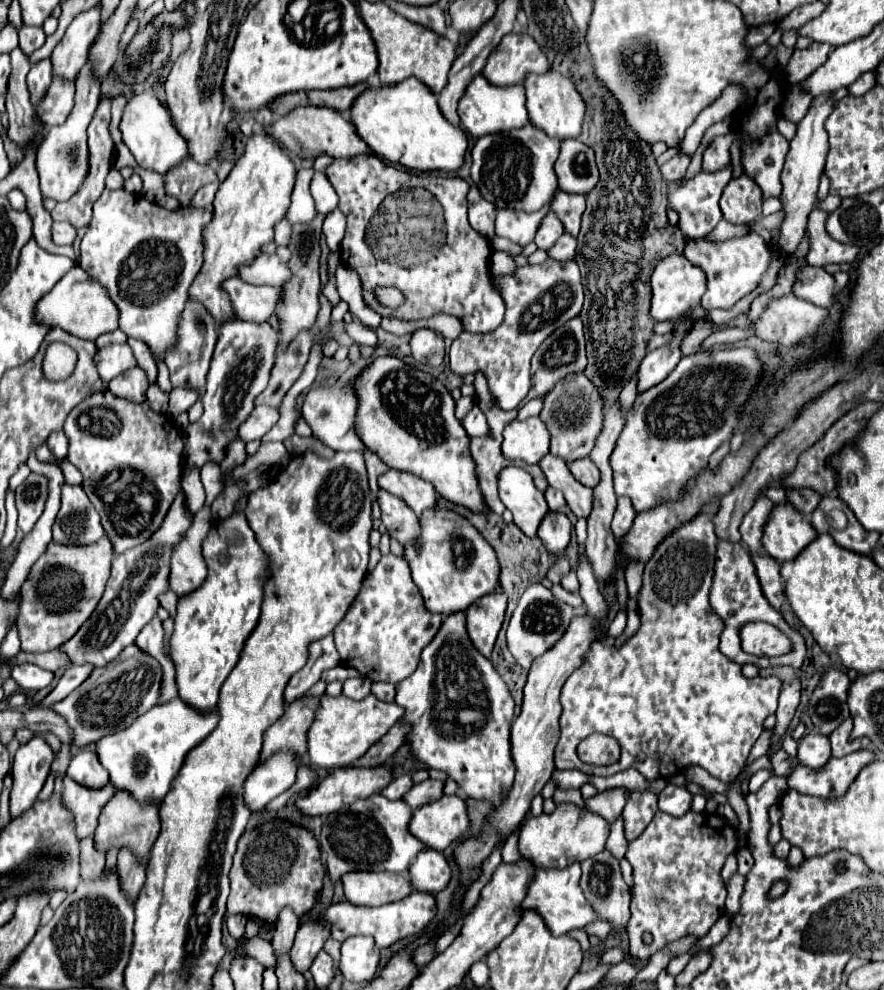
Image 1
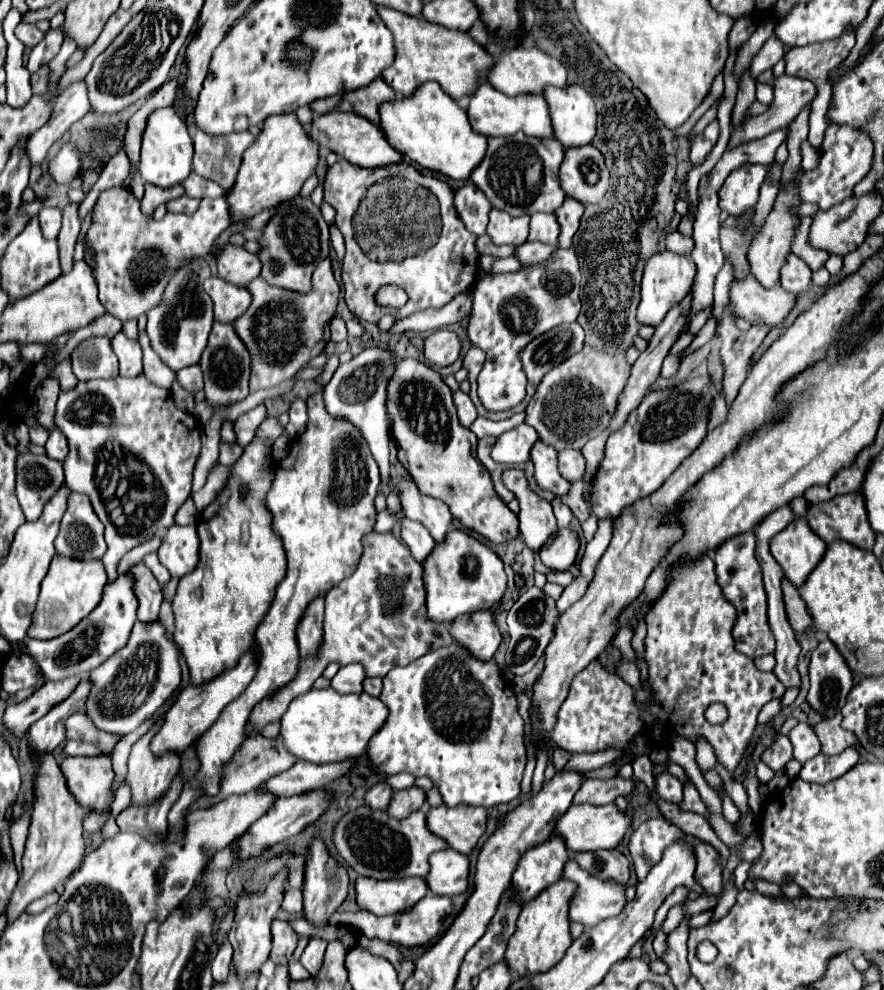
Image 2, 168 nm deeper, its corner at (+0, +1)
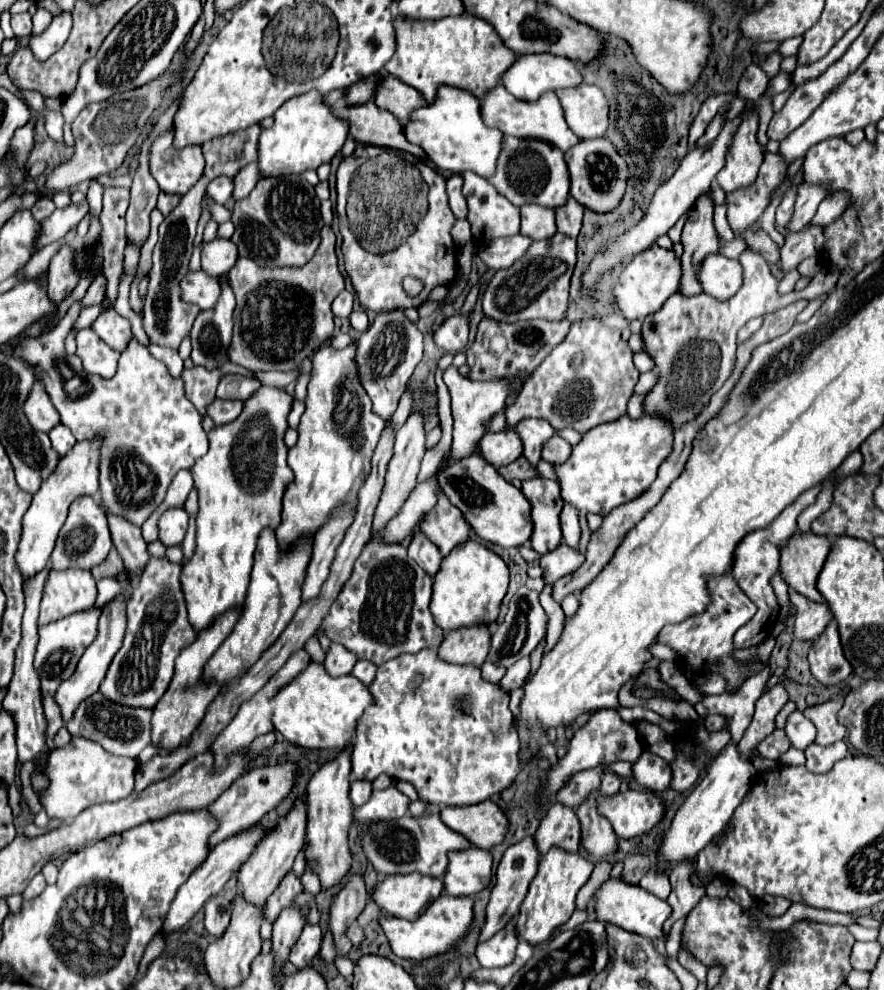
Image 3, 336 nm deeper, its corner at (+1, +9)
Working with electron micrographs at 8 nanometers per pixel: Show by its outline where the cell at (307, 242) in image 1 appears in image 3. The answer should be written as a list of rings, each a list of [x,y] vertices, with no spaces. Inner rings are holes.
[[[277,176],[277,178],[261,178],[253,192],[245,198],[239,200],[233,206],[233,218],[231,222],[235,224],[235,234],[233,242],[239,248],[239,254],[253,260],[259,266],[275,268],[275,266],[303,266],[307,264],[321,240],[321,228],[323,228],[323,218],[319,212],[321,200],[315,194],[315,188],[303,180],[303,176]]]

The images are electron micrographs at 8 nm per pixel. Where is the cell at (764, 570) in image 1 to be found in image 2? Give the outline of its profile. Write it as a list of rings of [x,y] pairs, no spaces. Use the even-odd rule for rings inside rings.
[[[790,580],[782,582],[782,592],[784,592],[784,604],[786,604],[790,626],[796,632],[806,632],[808,628],[812,628],[812,616],[806,608],[806,602],[802,600],[802,596],[794,588],[794,584],[790,584]]]

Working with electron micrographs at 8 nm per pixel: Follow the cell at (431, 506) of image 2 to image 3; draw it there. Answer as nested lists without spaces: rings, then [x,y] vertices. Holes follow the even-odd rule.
[[[445,494],[437,496],[433,512],[421,520],[421,532],[425,532],[429,540],[441,548],[443,556],[469,538],[469,528],[471,526],[465,522],[459,508],[453,506]]]

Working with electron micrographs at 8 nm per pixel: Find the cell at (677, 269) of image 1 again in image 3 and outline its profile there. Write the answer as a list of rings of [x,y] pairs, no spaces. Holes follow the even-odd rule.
[[[653,244],[645,252],[637,254],[625,266],[623,274],[619,276],[619,280],[613,288],[613,294],[617,298],[619,310],[623,312],[623,316],[627,320],[643,320],[645,316],[661,310],[661,304],[665,304],[665,300],[673,292],[677,292],[679,280],[681,280],[681,260],[675,256],[673,250],[665,250],[657,244]]]

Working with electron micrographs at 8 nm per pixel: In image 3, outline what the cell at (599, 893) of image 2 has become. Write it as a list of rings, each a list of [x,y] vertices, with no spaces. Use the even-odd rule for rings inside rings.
[[[607,878],[593,894],[595,898],[595,916],[597,920],[603,920],[605,924],[613,924],[619,926],[623,930],[641,934],[645,938],[663,938],[663,922],[669,918],[671,908],[667,902],[655,898],[653,894],[649,894],[645,888],[637,886],[637,884],[627,884],[623,880],[615,880],[615,878]]]

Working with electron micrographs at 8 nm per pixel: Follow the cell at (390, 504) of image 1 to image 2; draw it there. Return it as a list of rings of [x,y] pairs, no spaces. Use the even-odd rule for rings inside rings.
[[[404,518],[402,520],[402,540],[404,544],[410,548],[412,556],[416,562],[424,562],[432,550],[436,548],[434,538],[426,532],[426,528],[422,528],[422,524],[414,524],[412,520]]]

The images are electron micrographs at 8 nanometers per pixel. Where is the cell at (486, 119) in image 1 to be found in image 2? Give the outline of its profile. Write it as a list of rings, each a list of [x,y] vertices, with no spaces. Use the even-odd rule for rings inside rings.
[[[480,84],[478,92],[470,98],[468,106],[468,118],[474,128],[474,132],[484,134],[484,136],[514,136],[516,132],[524,132],[526,136],[536,136],[536,138],[552,138],[552,120],[548,112],[548,104],[544,96],[506,96],[498,92],[494,86]]]

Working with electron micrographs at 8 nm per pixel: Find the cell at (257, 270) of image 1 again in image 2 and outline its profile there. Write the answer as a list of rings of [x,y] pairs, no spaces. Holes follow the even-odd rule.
[[[226,244],[218,254],[216,276],[230,284],[246,286],[260,274],[260,268],[262,266],[258,266],[258,258],[254,254],[246,252],[240,246]]]

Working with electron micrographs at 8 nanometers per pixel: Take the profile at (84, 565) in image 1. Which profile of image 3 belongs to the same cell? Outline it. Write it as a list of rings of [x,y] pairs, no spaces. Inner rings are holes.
[[[79,568],[73,572],[49,570],[41,600],[39,626],[51,624],[81,610],[89,610],[93,608],[95,600],[97,588],[91,572],[81,572]]]

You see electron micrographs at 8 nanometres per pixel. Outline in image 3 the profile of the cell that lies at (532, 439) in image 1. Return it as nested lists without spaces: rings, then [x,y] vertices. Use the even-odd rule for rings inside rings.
[[[503,430],[503,432],[489,432],[481,438],[479,450],[483,458],[493,466],[503,466],[513,460],[517,460],[523,454],[521,438],[515,430]]]

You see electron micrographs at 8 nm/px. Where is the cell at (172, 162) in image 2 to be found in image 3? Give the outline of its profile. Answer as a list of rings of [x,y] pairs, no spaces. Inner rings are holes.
[[[173,126],[159,134],[149,150],[149,170],[161,192],[185,194],[203,174],[201,148],[189,146],[181,152],[173,150]]]

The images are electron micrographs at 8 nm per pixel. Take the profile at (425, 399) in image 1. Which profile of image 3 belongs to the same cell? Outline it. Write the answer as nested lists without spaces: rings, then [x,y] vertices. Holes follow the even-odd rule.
[[[479,448],[461,460],[449,460],[449,454],[445,454],[441,464],[443,466],[437,470],[437,482],[441,484],[443,494],[463,512],[465,520],[477,532],[477,536],[501,548],[521,546],[529,540],[533,522],[527,498],[511,482],[499,476],[497,468],[487,464]]]

